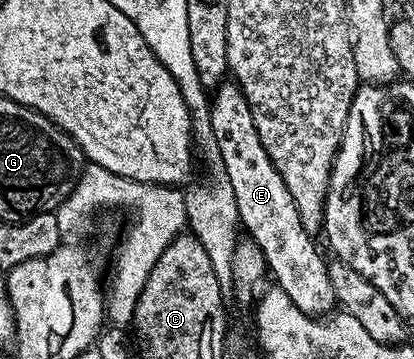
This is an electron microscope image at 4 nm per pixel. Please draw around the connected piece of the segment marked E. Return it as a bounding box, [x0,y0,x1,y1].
[210,85,337,315]

